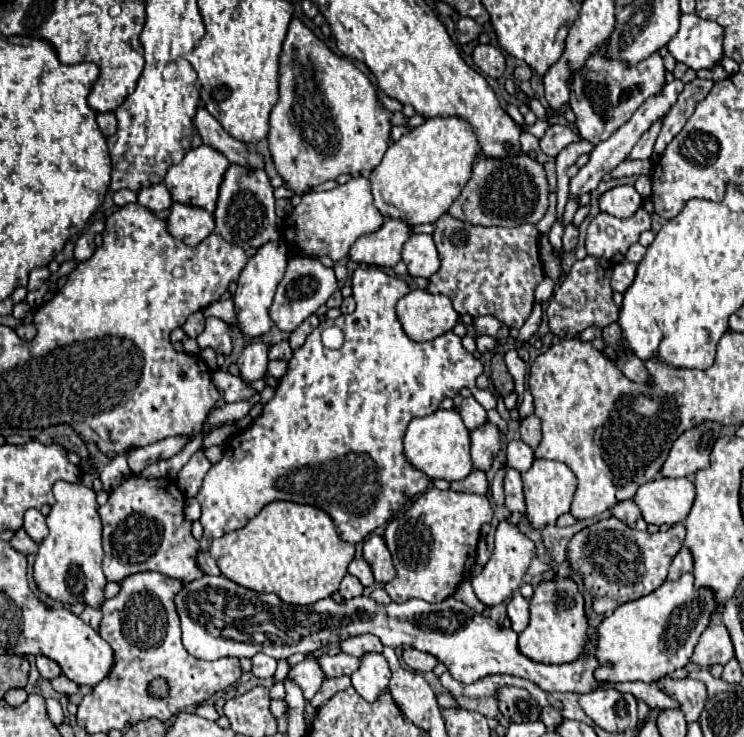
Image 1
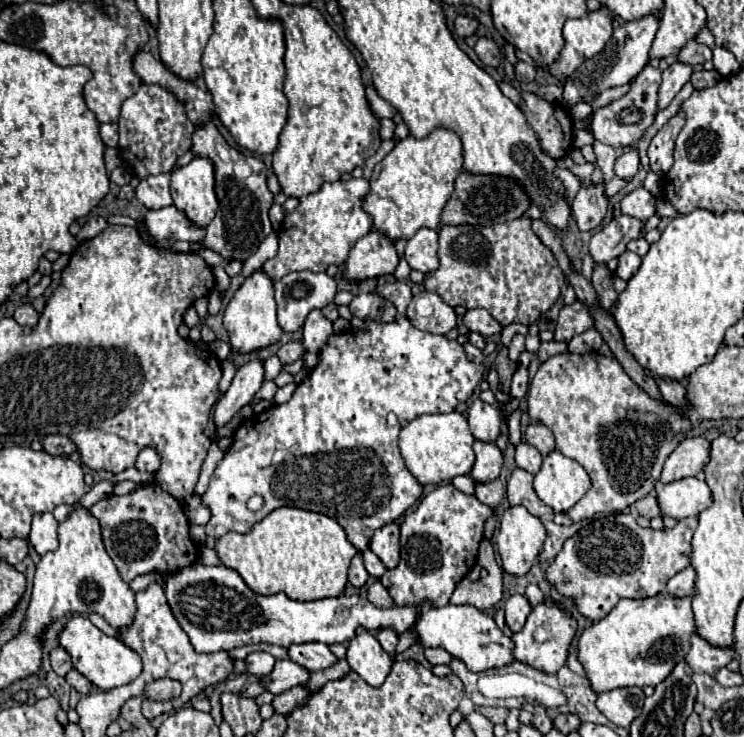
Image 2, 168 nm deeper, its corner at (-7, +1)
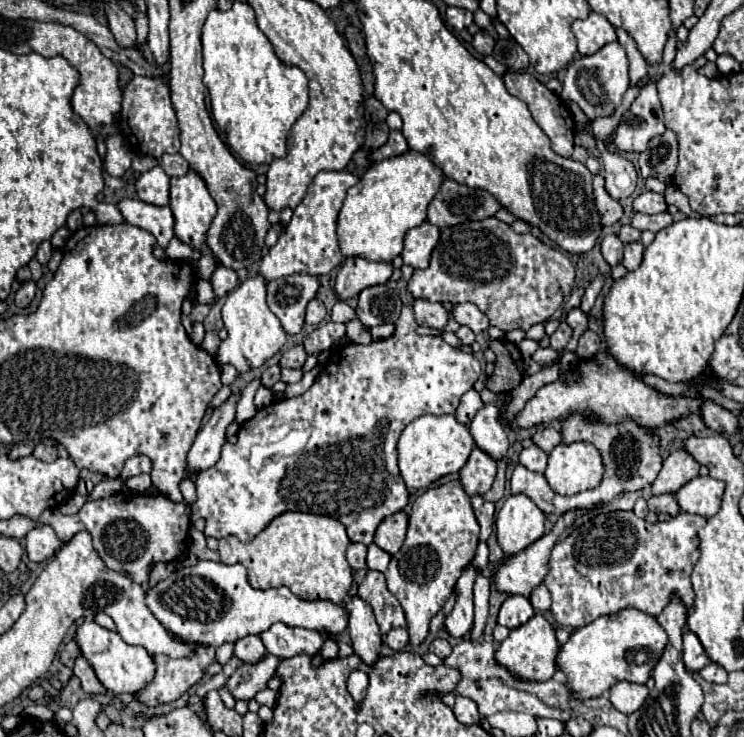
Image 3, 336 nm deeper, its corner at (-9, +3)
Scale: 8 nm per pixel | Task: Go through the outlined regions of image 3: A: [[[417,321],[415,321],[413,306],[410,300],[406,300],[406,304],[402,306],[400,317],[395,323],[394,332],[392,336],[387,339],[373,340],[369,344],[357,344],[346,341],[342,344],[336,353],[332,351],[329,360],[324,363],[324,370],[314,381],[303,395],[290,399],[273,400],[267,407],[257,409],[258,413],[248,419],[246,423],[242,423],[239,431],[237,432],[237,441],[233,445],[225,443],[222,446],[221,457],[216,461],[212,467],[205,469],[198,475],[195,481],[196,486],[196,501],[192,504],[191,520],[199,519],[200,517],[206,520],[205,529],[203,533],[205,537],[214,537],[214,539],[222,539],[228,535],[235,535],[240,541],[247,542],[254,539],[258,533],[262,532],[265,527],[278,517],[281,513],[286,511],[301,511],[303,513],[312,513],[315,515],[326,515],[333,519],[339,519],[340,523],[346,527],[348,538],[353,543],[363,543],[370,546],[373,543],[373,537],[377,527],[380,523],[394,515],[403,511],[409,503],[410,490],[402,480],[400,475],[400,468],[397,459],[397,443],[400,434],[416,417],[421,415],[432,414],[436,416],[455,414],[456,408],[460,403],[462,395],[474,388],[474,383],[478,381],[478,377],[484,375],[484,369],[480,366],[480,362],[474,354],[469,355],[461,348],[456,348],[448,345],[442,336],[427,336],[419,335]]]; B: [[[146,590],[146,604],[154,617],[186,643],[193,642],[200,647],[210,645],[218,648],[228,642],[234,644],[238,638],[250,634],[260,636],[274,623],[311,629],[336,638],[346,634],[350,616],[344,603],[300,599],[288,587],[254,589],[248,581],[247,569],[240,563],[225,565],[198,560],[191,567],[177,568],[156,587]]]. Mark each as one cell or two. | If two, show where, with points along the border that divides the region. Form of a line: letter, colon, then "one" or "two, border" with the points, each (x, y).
A: one
B: one

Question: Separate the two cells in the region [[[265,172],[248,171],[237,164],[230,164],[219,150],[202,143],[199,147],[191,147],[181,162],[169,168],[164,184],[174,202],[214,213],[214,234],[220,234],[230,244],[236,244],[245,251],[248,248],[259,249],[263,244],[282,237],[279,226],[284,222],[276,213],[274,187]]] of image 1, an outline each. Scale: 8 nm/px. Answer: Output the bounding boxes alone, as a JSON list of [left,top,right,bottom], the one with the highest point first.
[[164,143,229,213],[214,164,284,250]]

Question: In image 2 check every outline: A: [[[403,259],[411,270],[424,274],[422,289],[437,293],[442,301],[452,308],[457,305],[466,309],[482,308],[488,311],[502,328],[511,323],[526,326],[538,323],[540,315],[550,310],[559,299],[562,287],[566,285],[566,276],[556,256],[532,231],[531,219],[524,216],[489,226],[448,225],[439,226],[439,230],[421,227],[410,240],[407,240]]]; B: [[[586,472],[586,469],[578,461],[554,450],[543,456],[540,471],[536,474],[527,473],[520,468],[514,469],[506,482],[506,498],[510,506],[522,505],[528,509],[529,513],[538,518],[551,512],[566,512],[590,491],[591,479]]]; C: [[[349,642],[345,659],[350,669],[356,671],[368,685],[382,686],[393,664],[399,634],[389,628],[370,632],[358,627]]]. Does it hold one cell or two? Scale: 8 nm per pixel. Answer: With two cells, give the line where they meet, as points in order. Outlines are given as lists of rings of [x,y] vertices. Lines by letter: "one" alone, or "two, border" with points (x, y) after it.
A: two, border (438, 230), (438, 247), (436, 252), (438, 265), (433, 270), (424, 274)
B: two, border (534, 474), (532, 485), (537, 496), (553, 511)
C: two, border (374, 632), (373, 635), (379, 644), (393, 656)

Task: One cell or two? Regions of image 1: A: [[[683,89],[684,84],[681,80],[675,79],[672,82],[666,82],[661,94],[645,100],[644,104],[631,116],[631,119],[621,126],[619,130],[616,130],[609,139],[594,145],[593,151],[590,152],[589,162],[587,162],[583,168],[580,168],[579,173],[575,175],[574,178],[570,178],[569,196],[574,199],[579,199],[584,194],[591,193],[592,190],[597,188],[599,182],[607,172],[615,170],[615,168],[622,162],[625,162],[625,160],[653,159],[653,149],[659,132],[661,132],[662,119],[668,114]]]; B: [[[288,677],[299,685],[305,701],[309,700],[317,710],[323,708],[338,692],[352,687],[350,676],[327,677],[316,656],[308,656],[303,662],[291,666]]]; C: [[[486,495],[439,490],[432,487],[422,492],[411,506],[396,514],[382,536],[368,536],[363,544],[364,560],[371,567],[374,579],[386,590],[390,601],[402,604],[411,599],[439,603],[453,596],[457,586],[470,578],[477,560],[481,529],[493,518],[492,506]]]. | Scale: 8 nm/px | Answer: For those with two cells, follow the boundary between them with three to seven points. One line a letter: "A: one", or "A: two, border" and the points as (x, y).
A: two, border (661, 119), (655, 120), (640, 136), (628, 153), (628, 158)
B: two, border (328, 677), (319, 689), (310, 701)
C: two, border (382, 536), (395, 569), (395, 575), (383, 584)

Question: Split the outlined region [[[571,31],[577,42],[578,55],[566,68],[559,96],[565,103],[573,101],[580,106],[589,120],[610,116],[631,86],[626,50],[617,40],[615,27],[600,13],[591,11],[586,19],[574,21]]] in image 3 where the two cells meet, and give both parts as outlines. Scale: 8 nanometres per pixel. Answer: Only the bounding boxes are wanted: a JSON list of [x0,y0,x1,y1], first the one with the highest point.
[[571,11,617,56],[559,40,631,120]]

